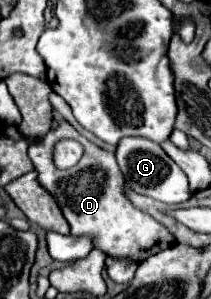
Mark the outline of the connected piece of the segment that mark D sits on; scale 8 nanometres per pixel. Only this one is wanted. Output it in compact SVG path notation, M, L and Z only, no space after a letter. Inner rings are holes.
M62 122L60 126L52 128L38 144L32 142L28 148L28 156L38 172L38 182L56 196L64 210L64 218L68 220L72 228L72 236L88 236L92 238L92 244L98 244L98 248L112 258L130 258L136 262L142 262L152 248L168 248L174 242L174 236L152 216L140 212L130 204L130 200L124 194L124 176L116 164L116 158L112 152L106 152L86 140L80 132L76 132L68 122ZM72 138L82 144L84 154L80 162L68 170L58 170L54 166L54 146L56 142Z

